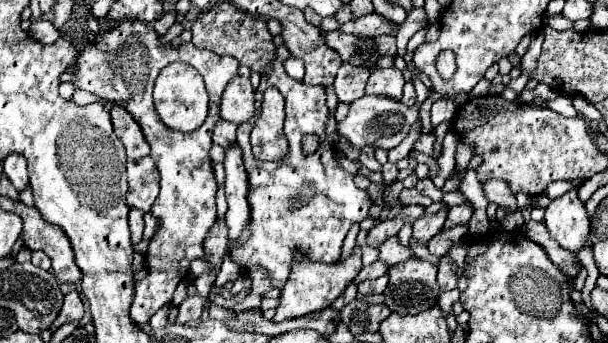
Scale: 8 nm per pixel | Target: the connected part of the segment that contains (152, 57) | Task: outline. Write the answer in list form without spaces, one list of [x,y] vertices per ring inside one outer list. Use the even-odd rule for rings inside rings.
[[[125,19],[119,21],[115,27],[103,29],[93,39],[89,39],[87,47],[83,47],[83,51],[77,55],[73,67],[75,89],[83,89],[105,101],[117,103],[131,113],[131,117],[139,123],[151,147],[149,155],[161,173],[161,191],[155,201],[155,207],[151,207],[151,213],[157,217],[159,227],[145,255],[147,277],[135,283],[135,299],[131,305],[131,319],[137,325],[145,325],[163,305],[171,303],[173,289],[187,275],[189,263],[205,255],[203,239],[217,221],[217,183],[209,157],[211,131],[219,119],[219,99],[223,87],[227,85],[227,81],[231,81],[231,77],[237,77],[239,63],[231,57],[221,57],[211,51],[199,51],[193,43],[181,43],[179,47],[165,45],[159,41],[157,31],[149,23],[141,23],[139,19]],[[173,61],[185,61],[195,67],[203,75],[209,93],[209,115],[205,123],[193,133],[171,131],[159,119],[153,107],[153,83],[159,71]]]

